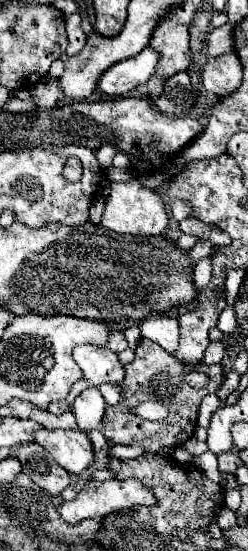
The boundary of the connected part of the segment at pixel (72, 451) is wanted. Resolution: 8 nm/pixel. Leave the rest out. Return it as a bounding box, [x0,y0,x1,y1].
[35,428,95,476]

